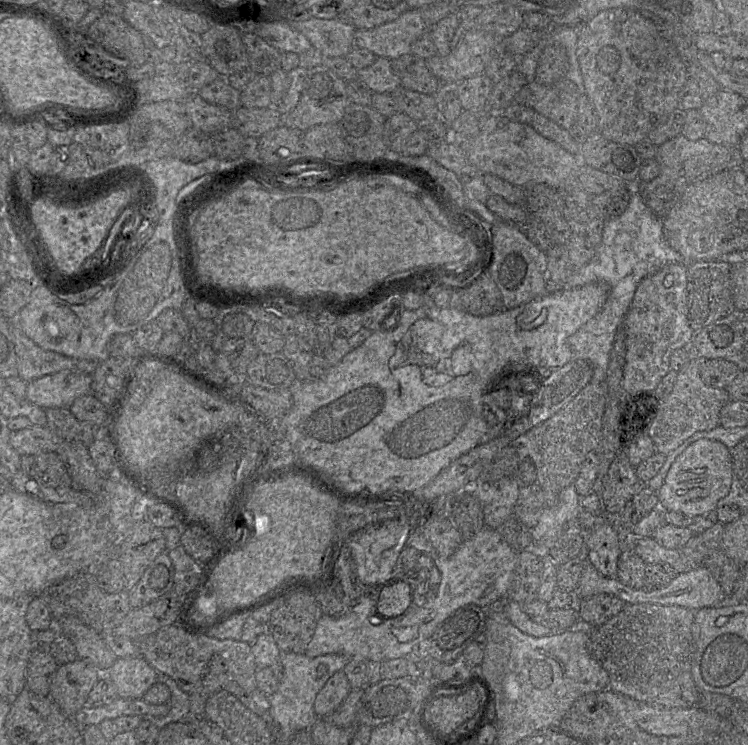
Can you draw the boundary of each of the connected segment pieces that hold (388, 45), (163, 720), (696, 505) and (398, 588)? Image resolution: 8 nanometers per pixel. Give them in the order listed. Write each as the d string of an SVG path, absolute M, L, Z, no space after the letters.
M408 8L394 21L372 29L356 29L353 47L367 49L376 57L394 60L411 53L412 44L428 30L420 10Z
M158 673L157 681L165 684L171 693L169 700L170 711L164 717L156 717L150 714L140 715L144 720L150 721L159 729L172 722L183 721L187 719L190 708L190 694L184 692L178 684L168 675Z
M700 439L688 446L672 463L657 492L659 508L690 517L705 516L715 509L720 499L728 495L732 479L730 449L721 442Z
M403 580L382 588L377 611L386 618L404 614L412 603L411 586Z

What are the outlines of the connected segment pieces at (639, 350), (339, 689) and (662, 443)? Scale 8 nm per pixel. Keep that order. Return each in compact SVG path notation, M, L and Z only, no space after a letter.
M670 263L657 272L645 277L638 285L632 303L623 321L626 355L623 369L622 388L633 396L646 390L653 392L662 378L670 371L669 360L673 351L683 348L693 340L694 331L687 321L687 269L684 263Z
M343 671L334 673L319 691L314 702L318 718L325 718L333 713L351 691L350 683Z
M690 360L677 372L673 390L665 400L658 401L658 407L649 405L649 413L655 416L648 428L641 432L653 441L655 453L670 454L696 432L710 431L720 425L720 410L730 401L726 389L706 385L700 377L700 360Z

